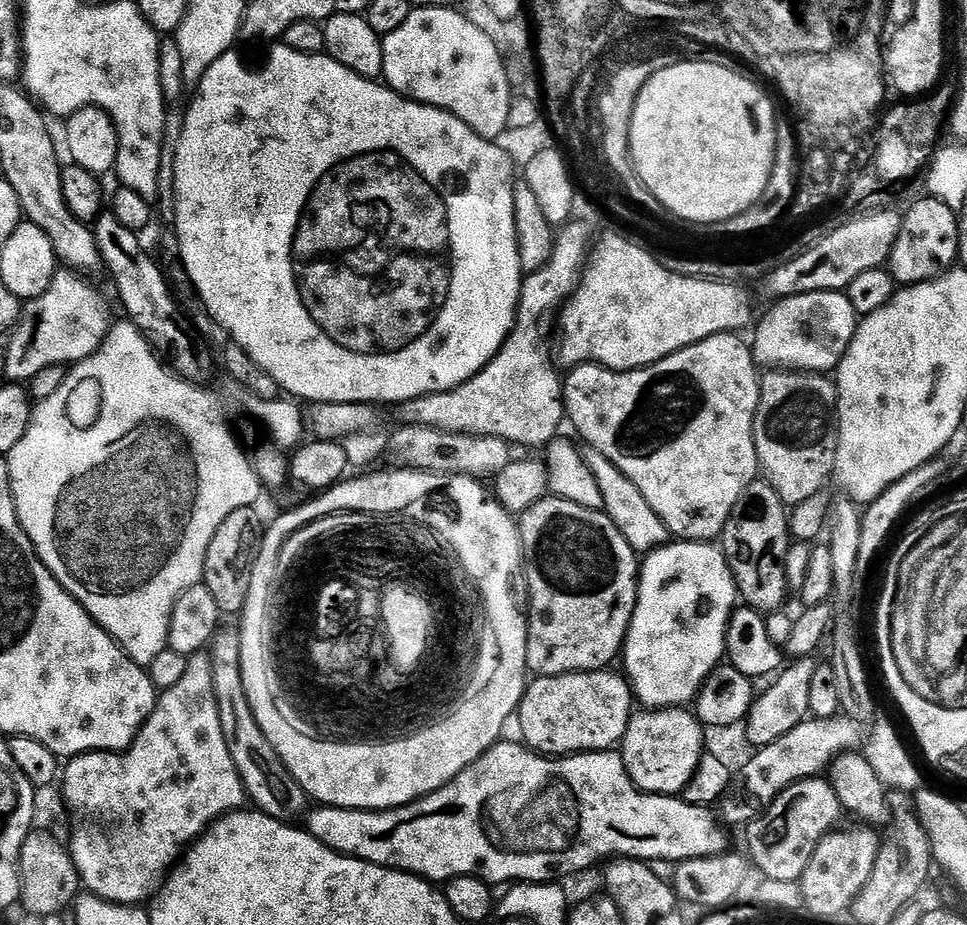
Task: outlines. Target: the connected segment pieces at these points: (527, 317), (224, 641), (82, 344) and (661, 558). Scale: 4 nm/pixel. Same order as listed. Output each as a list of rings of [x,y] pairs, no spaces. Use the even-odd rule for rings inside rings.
[[[574,258],[570,262],[570,266],[572,269],[569,272],[552,272],[553,270],[547,267],[527,273],[521,281],[519,305],[516,307],[516,318],[513,321],[511,333],[495,358],[488,361],[478,375],[472,376],[466,383],[462,383],[448,392],[424,395],[422,398],[408,400],[399,405],[398,412],[402,418],[401,421],[404,424],[426,425],[448,433],[500,437],[515,447],[547,447],[557,437],[559,433],[557,430],[561,422],[564,422],[566,413],[563,404],[563,379],[554,366],[556,360],[553,351],[552,354],[550,352],[544,328],[550,324],[548,316],[553,317],[567,303],[582,278],[579,272],[582,262],[580,264],[579,260]]]
[[[235,627],[217,628],[210,645],[210,667],[212,670],[212,686],[214,698],[218,706],[218,718],[222,722],[222,734],[226,738],[226,746],[230,750],[230,758],[234,758],[234,766],[244,783],[247,799],[252,800],[257,809],[273,816],[276,820],[287,821],[288,804],[292,808],[300,808],[306,801],[306,793],[291,774],[288,768],[278,758],[276,749],[270,746],[266,734],[258,726],[254,718],[254,710],[250,710],[250,702],[246,698],[246,690],[242,682],[242,646],[240,633]]]
[[[68,270],[57,271],[56,277],[50,282],[50,286],[46,289],[37,300],[29,300],[23,305],[22,314],[15,317],[14,323],[11,325],[10,331],[7,333],[8,349],[4,352],[4,372],[9,376],[7,378],[12,382],[31,382],[42,370],[47,368],[59,368],[61,366],[75,366],[80,361],[90,358],[103,344],[106,338],[110,325],[110,317],[108,318],[108,300],[87,280],[84,276],[71,276],[70,273],[64,272]]]
[[[710,542],[707,548],[673,548],[669,543],[652,549],[643,557],[638,568],[638,583],[636,586],[636,609],[628,627],[628,635],[624,637],[622,661],[623,675],[626,677],[633,697],[640,700],[645,709],[684,708],[691,705],[700,694],[700,688],[707,682],[709,674],[720,667],[726,656],[728,647],[728,624],[732,613],[738,607],[738,602],[732,599],[732,588],[736,585],[733,577],[728,580],[730,566],[724,568],[727,558],[720,560],[712,549],[716,546]],[[676,552],[704,552],[708,560],[712,560],[712,568],[704,568],[708,576],[700,576],[700,584],[696,584],[696,576],[692,572],[684,572],[680,564],[676,564]]]

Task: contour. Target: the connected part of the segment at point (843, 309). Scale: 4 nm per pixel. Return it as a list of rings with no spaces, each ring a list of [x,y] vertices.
[[[843,291],[798,294],[773,305],[756,328],[756,341],[750,344],[757,365],[823,374],[839,368],[858,323],[854,306]]]

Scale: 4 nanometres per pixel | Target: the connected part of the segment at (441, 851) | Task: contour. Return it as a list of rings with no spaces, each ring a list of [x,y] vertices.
[[[497,742],[449,784],[412,804],[382,812],[316,806],[306,830],[330,850],[365,860],[367,864],[408,872],[429,882],[476,876],[492,886],[509,882],[556,882],[575,872],[595,869],[599,860],[609,858],[679,862],[699,856],[719,856],[729,847],[723,830],[716,825],[707,807],[688,804],[679,795],[657,796],[640,791],[628,777],[619,751],[582,752],[553,758],[534,752],[520,742],[504,743]]]

